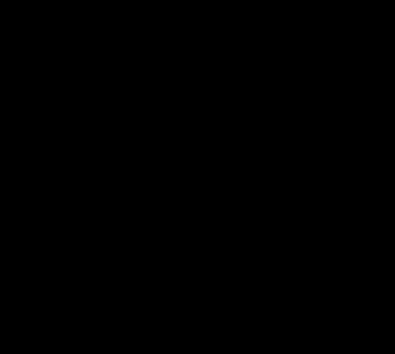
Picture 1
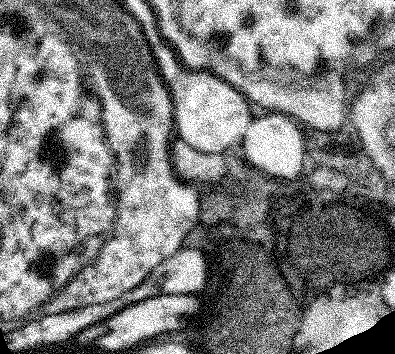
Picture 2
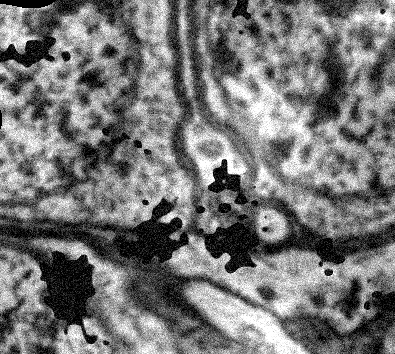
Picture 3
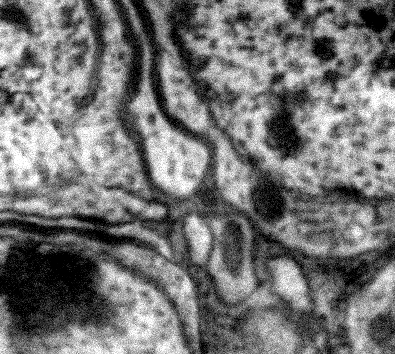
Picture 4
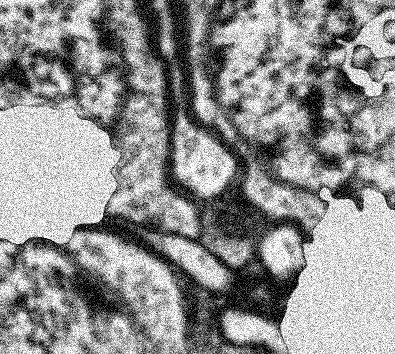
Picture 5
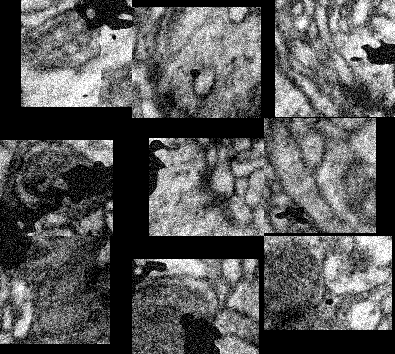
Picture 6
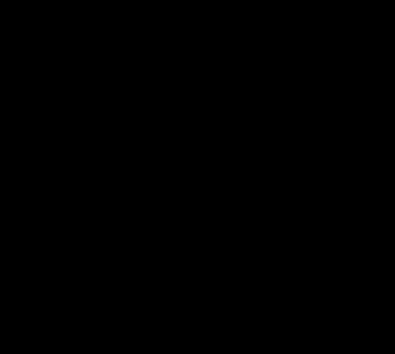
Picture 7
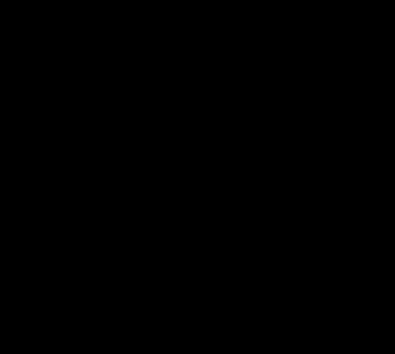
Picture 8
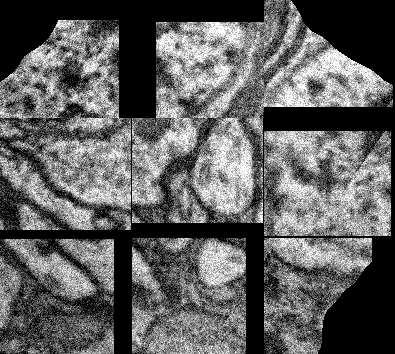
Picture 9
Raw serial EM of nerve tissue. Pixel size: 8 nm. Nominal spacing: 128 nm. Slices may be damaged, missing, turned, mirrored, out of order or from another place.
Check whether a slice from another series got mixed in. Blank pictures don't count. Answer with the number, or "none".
6

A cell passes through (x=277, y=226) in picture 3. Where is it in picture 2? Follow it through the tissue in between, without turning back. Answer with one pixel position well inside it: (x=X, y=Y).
(x=274, y=147)

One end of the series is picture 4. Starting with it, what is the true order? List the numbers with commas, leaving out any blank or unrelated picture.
4, 5, 3, 9, 2

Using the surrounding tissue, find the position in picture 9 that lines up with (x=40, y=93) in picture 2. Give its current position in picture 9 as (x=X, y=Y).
(x=204, y=45)

